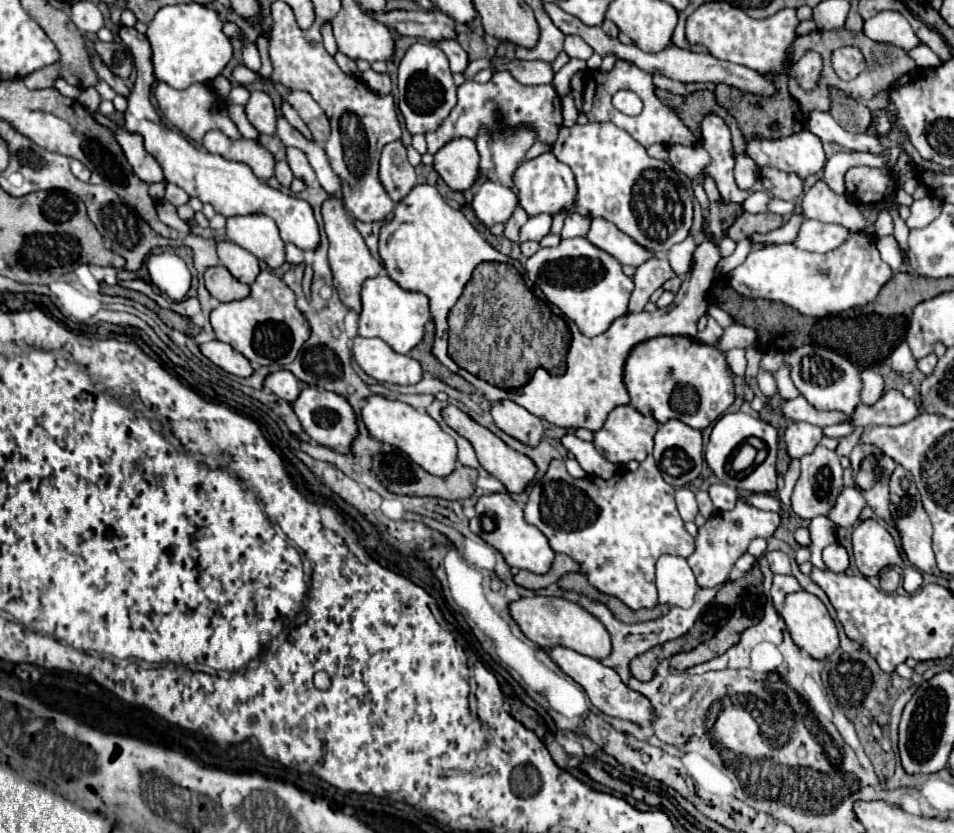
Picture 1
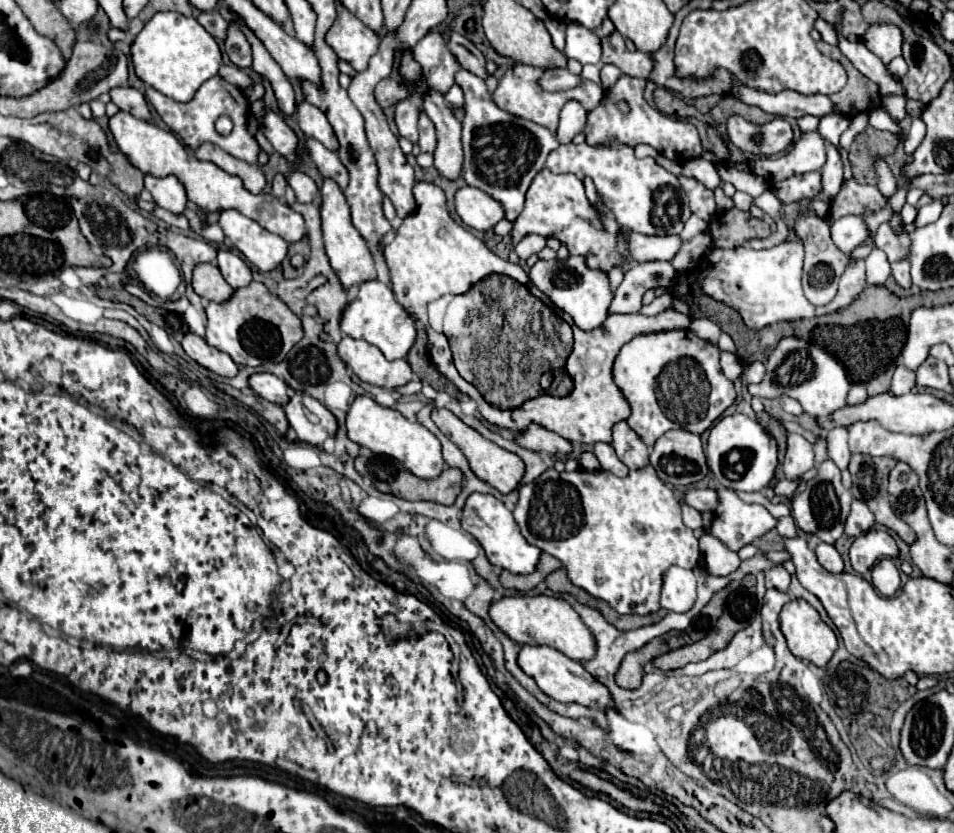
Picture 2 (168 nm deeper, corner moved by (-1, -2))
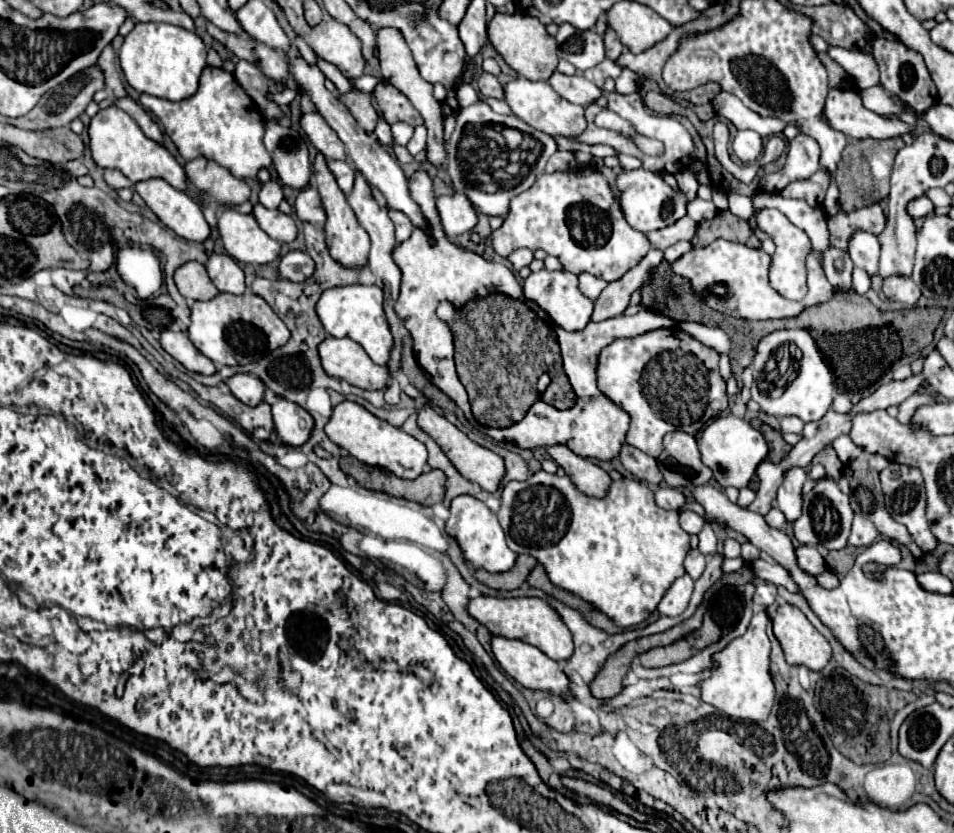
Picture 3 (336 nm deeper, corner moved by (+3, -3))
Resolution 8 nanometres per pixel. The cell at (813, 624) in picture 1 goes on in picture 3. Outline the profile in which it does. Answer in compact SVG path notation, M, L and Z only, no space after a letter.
M785 603L773 615L773 633L785 651L789 665L805 665L811 671L821 671L831 659L831 645L827 639L797 611Z

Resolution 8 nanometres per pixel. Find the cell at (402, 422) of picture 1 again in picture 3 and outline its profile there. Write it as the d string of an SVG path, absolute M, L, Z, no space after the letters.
M343 401L333 407L333 413L325 425L325 433L335 445L347 449L361 463L383 467L401 479L419 477L427 465L427 449L421 441L407 435L403 429L377 419L365 407L353 401Z

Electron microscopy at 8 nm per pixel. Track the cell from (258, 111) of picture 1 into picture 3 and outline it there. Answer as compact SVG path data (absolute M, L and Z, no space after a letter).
M267 123L265 149L269 151L279 181L291 189L301 191L311 179L311 163L305 137L291 127Z

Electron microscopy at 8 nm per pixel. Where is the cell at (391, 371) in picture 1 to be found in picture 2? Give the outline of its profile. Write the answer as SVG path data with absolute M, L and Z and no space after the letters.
M345 336L339 346L339 356L341 360L351 366L351 370L359 376L359 380L383 386L383 388L399 388L411 382L413 370L407 360L393 360L389 362L377 346L365 342L365 340L355 340Z

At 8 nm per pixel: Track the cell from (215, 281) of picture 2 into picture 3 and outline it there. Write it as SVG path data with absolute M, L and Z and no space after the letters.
M187 261L185 265L177 267L173 281L179 293L189 301L209 301L219 293L211 283L205 267L197 261Z

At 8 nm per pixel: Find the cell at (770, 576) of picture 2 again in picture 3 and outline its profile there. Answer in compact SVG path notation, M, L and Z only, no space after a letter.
M761 581L755 589L755 595L753 595L753 603L755 605L761 605L761 607L769 607L773 601L775 601L775 595L777 595L777 587L773 583L765 583Z

